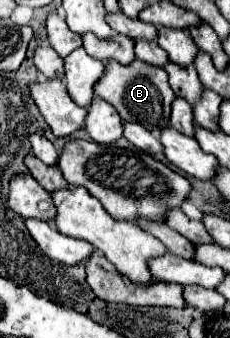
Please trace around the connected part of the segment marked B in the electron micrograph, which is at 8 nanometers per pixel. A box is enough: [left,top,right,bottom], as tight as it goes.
[93,59,175,137]

